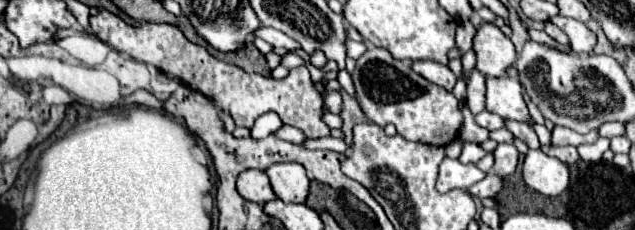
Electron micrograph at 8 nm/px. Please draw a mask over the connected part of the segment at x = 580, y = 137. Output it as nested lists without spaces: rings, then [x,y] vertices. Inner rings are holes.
[[[555,126],[553,130],[553,146],[579,146],[579,144],[593,144],[599,138],[597,132],[589,132],[589,134],[577,134],[569,128],[563,126]]]

